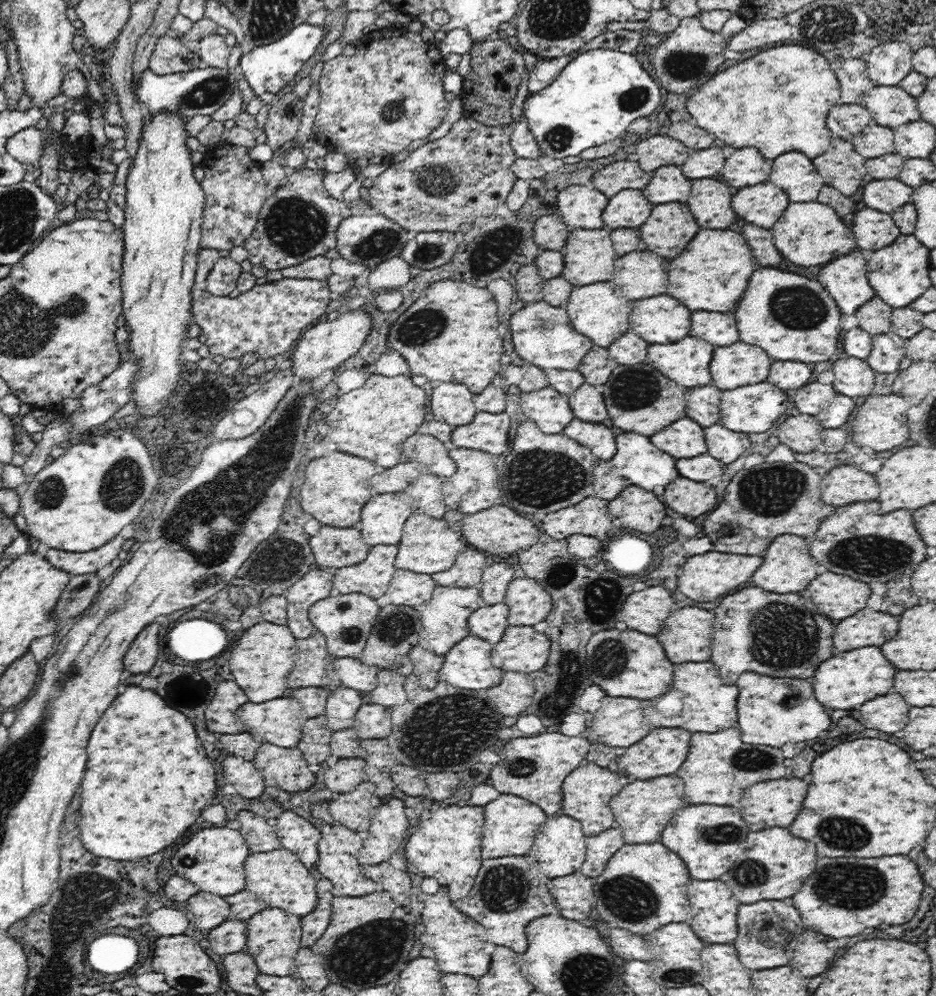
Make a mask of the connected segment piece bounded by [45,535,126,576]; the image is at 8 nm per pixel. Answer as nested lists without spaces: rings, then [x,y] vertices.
[[[121,535],[116,536],[106,546],[96,548],[96,550],[92,549],[92,552],[68,552],[51,548],[46,552],[45,557],[48,562],[52,563],[52,566],[72,576],[94,573],[117,558],[118,553],[122,552],[125,541]]]

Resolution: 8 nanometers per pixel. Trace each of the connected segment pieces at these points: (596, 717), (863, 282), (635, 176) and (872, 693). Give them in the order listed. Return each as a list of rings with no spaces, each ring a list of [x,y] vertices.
[[[605,696],[602,706],[588,716],[592,728],[590,740],[621,749],[640,742],[650,732],[642,710],[641,700]]]
[[[860,248],[822,266],[816,279],[844,315],[855,314],[860,305],[875,296],[867,279],[867,262],[860,254]]]
[[[621,159],[595,172],[590,184],[608,198],[624,189],[642,191],[651,181],[652,171],[639,167],[639,161]]]
[[[855,648],[822,662],[816,674],[812,676],[812,686],[816,698],[822,704],[840,710],[850,710],[854,706],[864,704],[866,700],[888,694],[894,684],[894,674],[896,668],[884,658],[880,648]]]

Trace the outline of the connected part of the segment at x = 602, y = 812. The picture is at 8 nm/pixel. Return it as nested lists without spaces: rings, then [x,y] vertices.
[[[584,762],[564,779],[562,805],[564,814],[581,822],[586,837],[598,836],[601,832],[616,826],[609,802],[628,782],[632,782],[632,780],[622,779],[610,769],[602,768],[594,763]]]

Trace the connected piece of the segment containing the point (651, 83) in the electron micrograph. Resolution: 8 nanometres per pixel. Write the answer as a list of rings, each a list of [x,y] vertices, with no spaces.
[[[602,48],[588,50],[574,57],[546,88],[532,94],[528,92],[523,101],[522,119],[528,123],[540,154],[561,159],[566,156],[578,156],[587,148],[624,136],[628,124],[652,114],[660,104],[661,96],[658,90],[660,88],[653,74],[642,69],[636,55]]]

